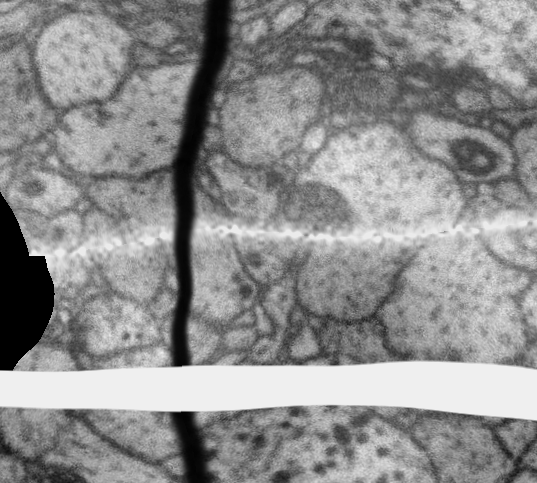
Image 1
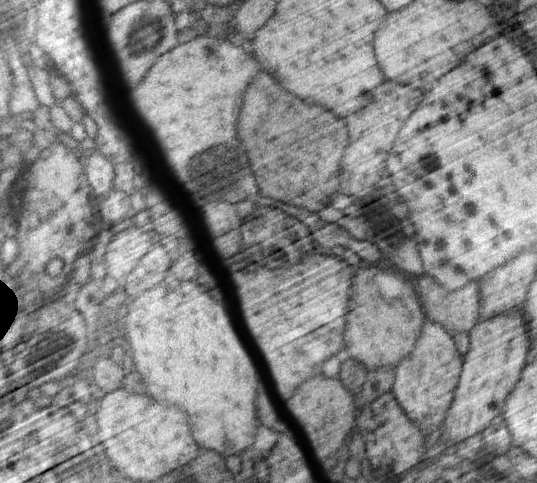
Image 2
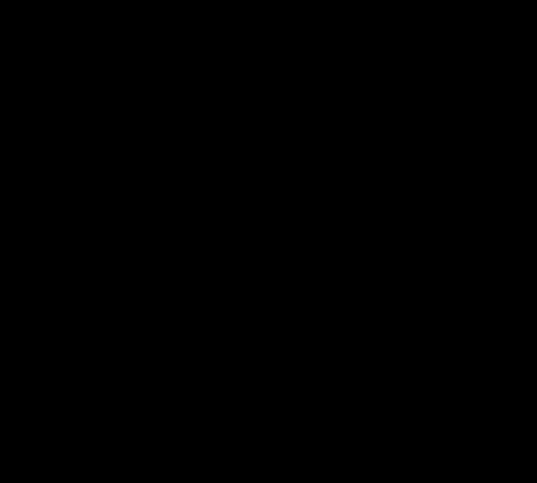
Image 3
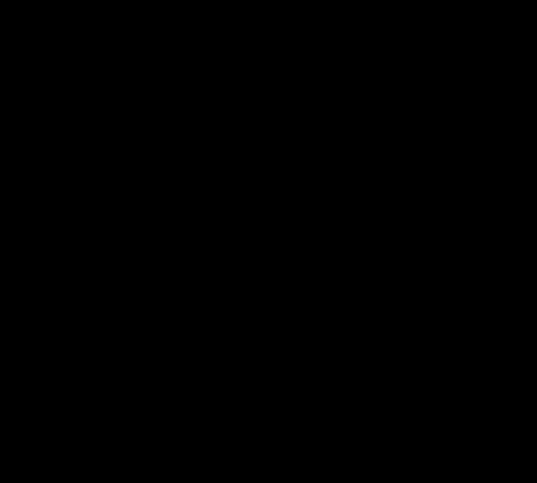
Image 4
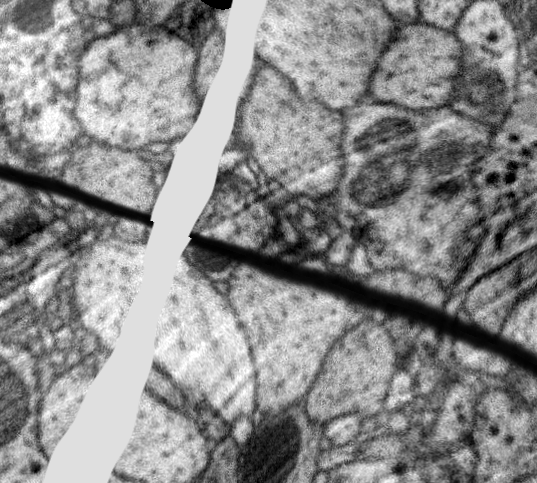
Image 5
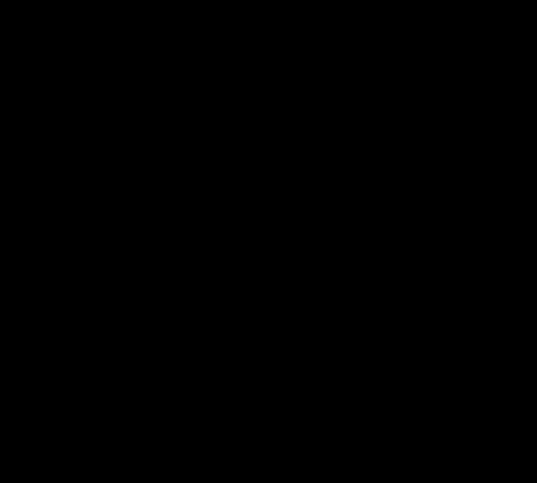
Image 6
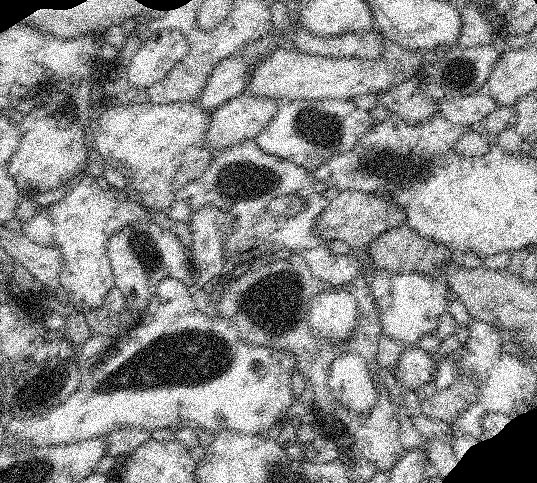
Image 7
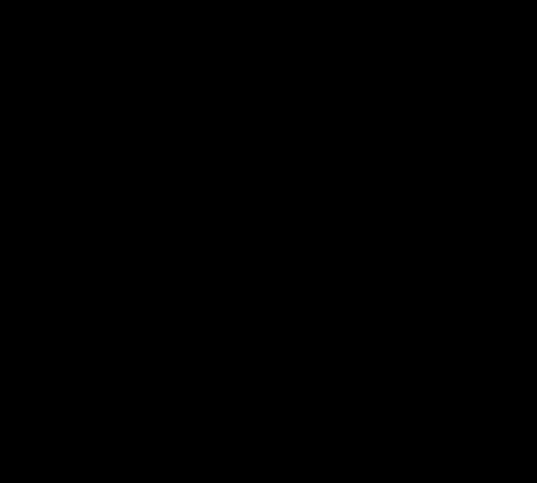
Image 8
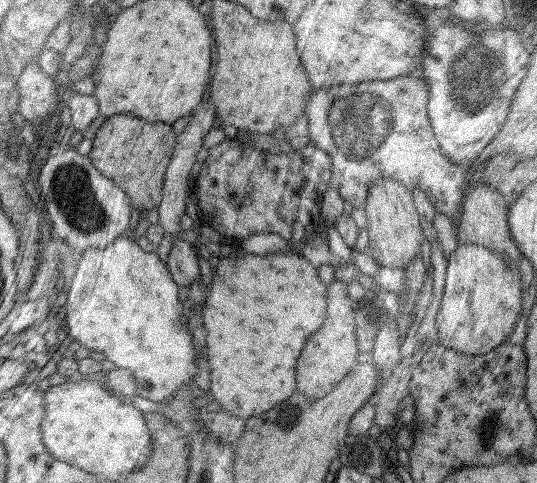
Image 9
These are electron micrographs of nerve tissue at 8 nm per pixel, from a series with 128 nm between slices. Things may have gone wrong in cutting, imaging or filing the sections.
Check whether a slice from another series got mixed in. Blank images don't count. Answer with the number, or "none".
7

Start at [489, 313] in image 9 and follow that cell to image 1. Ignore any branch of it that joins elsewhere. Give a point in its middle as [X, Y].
[144, 424]

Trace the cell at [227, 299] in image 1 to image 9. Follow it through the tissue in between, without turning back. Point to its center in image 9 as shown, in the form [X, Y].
[262, 312]

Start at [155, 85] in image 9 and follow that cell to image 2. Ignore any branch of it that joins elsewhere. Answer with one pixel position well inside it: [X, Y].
[179, 120]

